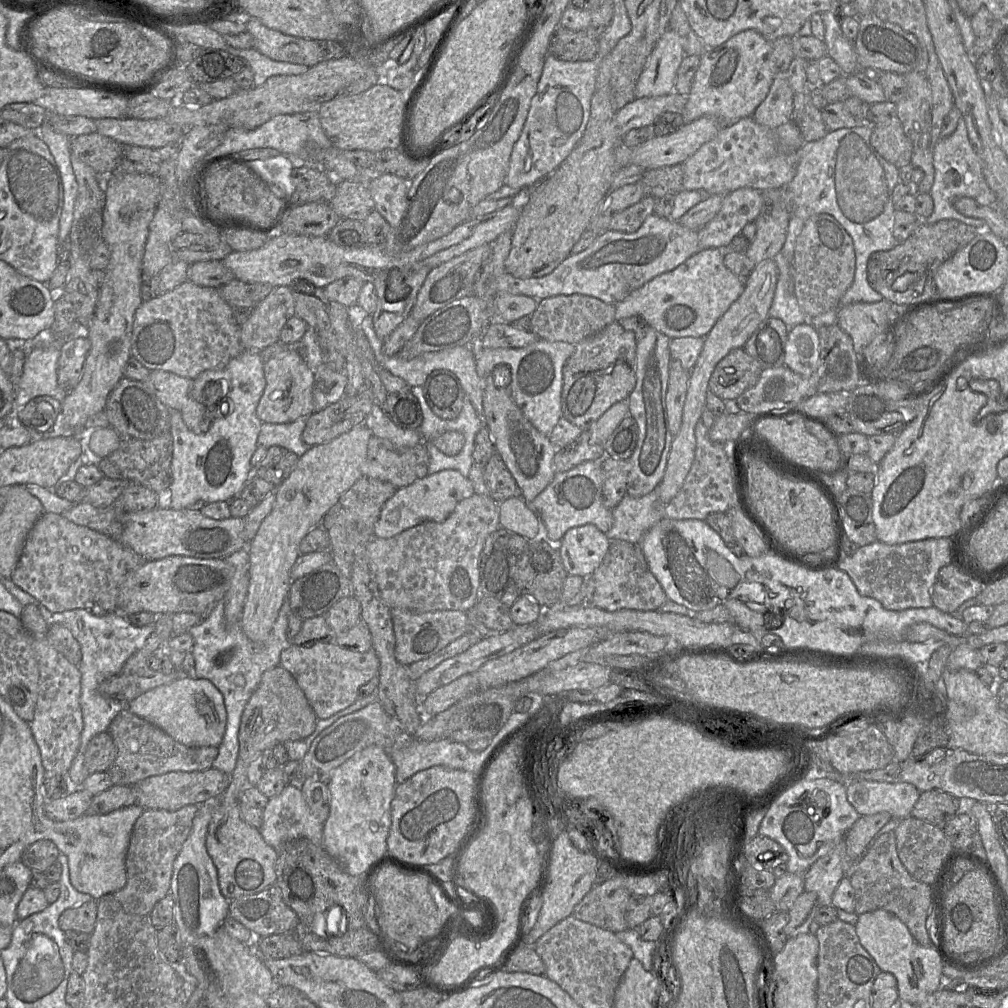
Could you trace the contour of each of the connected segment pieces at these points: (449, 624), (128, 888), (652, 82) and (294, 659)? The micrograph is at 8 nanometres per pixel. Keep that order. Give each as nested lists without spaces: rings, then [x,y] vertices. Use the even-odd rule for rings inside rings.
[[[391,608],[390,613],[395,634],[395,657],[405,666],[429,658],[470,631],[468,615],[464,611],[437,610],[420,613],[402,608]]]
[[[200,805],[177,810],[144,809],[136,820],[126,853],[126,883],[113,894],[127,913],[148,916],[155,904],[169,894],[173,863],[192,829]]]
[[[667,29],[646,59],[636,83],[635,97],[664,96],[674,91],[677,70],[684,56],[678,34]]]
[[[329,641],[311,647],[292,644],[281,652],[279,665],[295,678],[316,717],[327,719],[359,698],[359,688],[378,675],[380,662],[372,649],[363,653],[354,652]]]

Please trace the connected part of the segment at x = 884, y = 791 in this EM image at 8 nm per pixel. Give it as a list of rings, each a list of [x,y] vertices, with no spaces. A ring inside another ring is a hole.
[[[854,780],[846,785],[847,800],[861,815],[888,812],[904,819],[911,815],[920,791],[907,782],[889,783]]]

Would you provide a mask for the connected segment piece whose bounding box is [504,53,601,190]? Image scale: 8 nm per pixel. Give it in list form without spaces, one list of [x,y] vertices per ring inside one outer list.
[[[597,53],[597,58],[596,59],[593,59],[591,61],[576,61],[576,62],[568,62],[568,61],[561,61],[561,60],[558,60],[556,59],[555,57],[553,57],[552,55],[549,55],[547,54],[545,60],[544,60],[544,66],[543,66],[543,70],[542,70],[542,73],[541,73],[541,77],[539,79],[539,82],[538,82],[538,86],[537,86],[537,91],[535,93],[535,95],[533,96],[533,98],[531,99],[531,103],[530,103],[530,107],[529,107],[529,110],[528,110],[528,114],[527,114],[527,117],[526,117],[526,120],[525,120],[525,123],[523,125],[523,128],[522,128],[522,131],[521,131],[521,134],[518,138],[518,140],[516,141],[516,143],[514,144],[513,148],[512,148],[512,151],[511,151],[511,155],[510,155],[510,160],[509,160],[509,167],[508,167],[508,171],[507,171],[507,174],[506,174],[506,177],[505,177],[505,181],[504,181],[504,185],[506,186],[509,186],[511,188],[514,188],[514,189],[518,189],[518,190],[529,190],[530,188],[534,188],[534,186],[539,183],[541,180],[547,178],[551,173],[553,173],[553,171],[567,158],[567,156],[571,153],[571,151],[574,149],[574,147],[577,145],[577,143],[579,142],[579,140],[581,139],[581,137],[583,136],[584,134],[584,131],[586,129],[586,126],[587,126],[587,123],[588,123],[588,120],[589,120],[589,117],[590,117],[590,107],[591,107],[591,98],[593,96],[593,93],[595,91],[595,85],[596,85],[596,78],[597,78],[597,69],[598,69],[598,64],[600,62],[600,58],[598,58],[598,53]]]

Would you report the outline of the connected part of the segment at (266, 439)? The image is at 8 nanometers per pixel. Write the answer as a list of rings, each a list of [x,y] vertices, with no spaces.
[[[298,418],[288,423],[263,423],[258,435],[257,443],[268,449],[279,446],[294,452],[299,458],[308,450],[302,440],[302,433],[306,425],[305,418]]]

